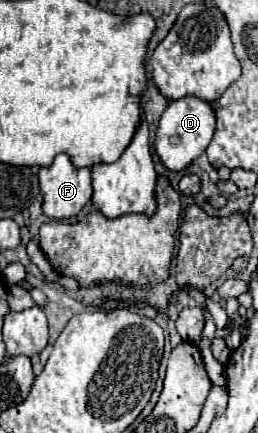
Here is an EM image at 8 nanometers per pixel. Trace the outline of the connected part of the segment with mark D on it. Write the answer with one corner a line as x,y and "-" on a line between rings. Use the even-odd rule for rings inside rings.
180,98
174,100
162,114
160,126
156,130
154,150
160,156
160,162
170,172
180,172
188,168
208,146
214,134
214,110
208,102
200,98

